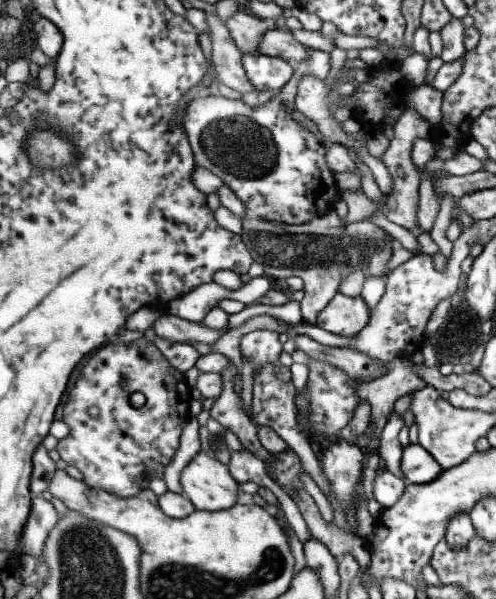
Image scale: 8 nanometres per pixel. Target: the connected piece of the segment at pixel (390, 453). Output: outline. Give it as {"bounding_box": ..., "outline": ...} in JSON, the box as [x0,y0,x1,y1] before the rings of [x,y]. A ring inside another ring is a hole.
{"bounding_box":[376,411,404,477],"outline":[[[394,411],[390,417],[390,423],[384,427],[382,439],[378,441],[378,449],[376,449],[380,453],[380,457],[384,459],[388,473],[394,473],[398,477],[404,477],[404,471],[402,471],[404,447],[398,439],[402,427],[404,427],[404,417],[398,415],[398,411]]]}

